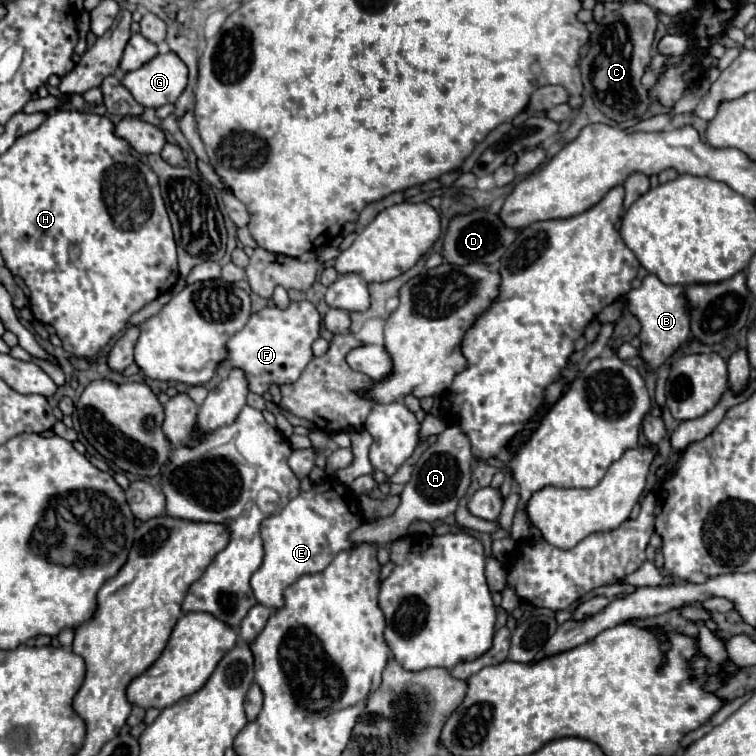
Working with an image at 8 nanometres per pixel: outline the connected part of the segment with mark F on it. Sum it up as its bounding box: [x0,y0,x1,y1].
[220,302,320,394]

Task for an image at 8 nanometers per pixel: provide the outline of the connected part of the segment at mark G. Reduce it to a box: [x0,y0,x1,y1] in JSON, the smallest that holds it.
[122,54,188,108]

